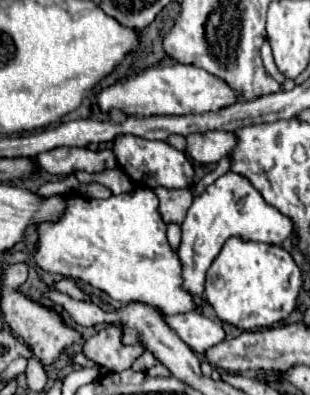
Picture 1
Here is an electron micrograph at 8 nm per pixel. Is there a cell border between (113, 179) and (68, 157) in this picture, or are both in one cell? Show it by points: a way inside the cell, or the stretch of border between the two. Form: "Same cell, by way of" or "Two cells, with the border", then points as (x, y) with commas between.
Two cells, with the border (75, 174), (80, 171), (88, 173), (99, 173), (103, 172), (103, 170), (119, 168)

